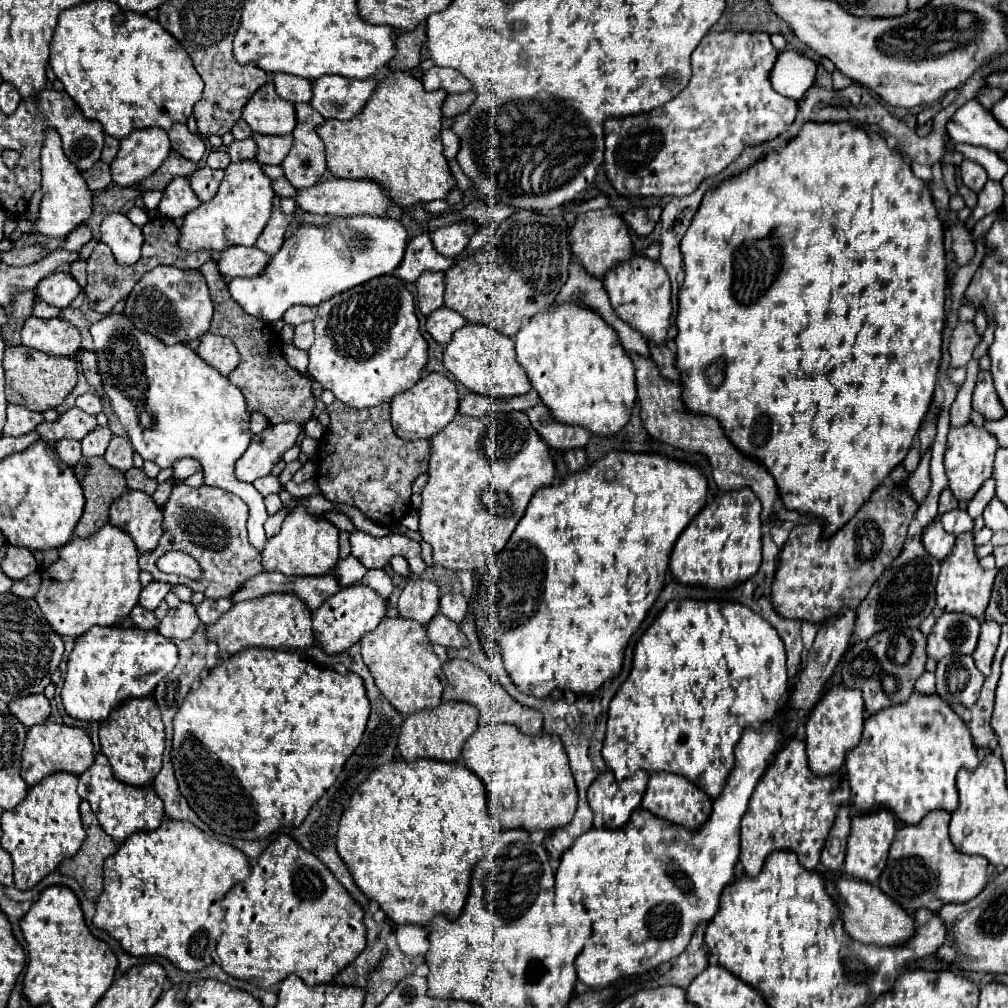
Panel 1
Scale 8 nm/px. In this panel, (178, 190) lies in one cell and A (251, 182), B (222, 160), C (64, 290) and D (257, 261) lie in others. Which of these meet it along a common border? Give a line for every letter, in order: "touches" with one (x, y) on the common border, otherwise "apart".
A: touches (192, 210)
B: apart
C: apart
D: apart

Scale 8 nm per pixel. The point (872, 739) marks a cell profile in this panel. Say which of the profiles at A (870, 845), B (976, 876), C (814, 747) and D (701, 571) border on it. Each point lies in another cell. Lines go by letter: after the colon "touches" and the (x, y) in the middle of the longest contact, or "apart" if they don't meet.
A: touches (885, 809)
B: touches (924, 816)
C: touches (858, 741)
D: apart

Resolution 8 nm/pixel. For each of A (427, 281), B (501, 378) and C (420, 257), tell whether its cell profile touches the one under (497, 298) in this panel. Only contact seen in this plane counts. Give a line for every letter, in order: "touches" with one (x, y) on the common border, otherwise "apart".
A: touches (443, 288)
B: touches (491, 328)
C: touches (452, 265)

